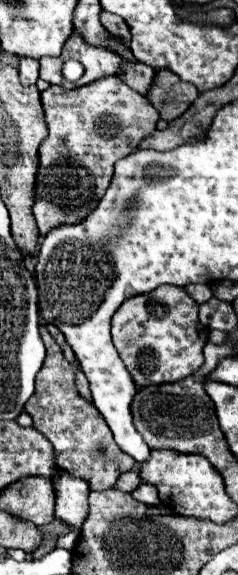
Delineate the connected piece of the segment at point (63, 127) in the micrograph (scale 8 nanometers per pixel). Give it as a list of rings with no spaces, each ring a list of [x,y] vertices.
[[[108,76],[72,90],[66,90],[62,86],[50,86],[42,92],[42,106],[48,136],[38,148],[40,166],[36,174],[36,202],[32,206],[32,212],[38,222],[40,234],[46,236],[52,228],[64,224],[80,224],[98,206],[112,180],[114,164],[124,156],[132,154],[138,144],[156,130],[156,122],[160,120],[160,116],[146,96],[128,88],[128,84],[124,84],[118,76]]]

